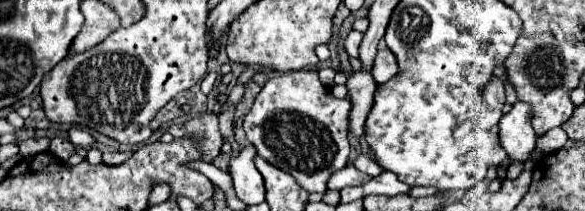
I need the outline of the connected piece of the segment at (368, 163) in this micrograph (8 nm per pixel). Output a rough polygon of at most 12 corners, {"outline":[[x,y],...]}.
{"outline":[[360,153],[352,165],[376,177],[384,169],[366,153]]}

